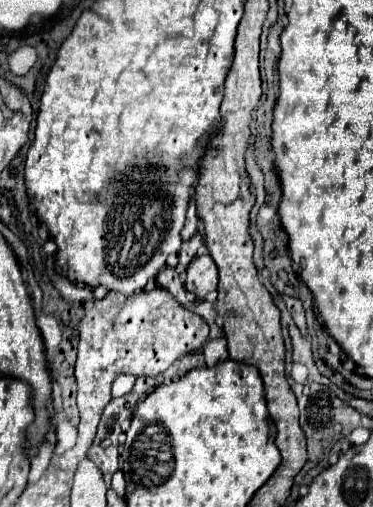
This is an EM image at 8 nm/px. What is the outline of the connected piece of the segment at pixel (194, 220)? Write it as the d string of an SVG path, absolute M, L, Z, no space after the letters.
M190 203L188 207L188 213L186 213L186 225L182 229L182 239L188 241L190 237L194 237L198 231L198 213L196 213L196 205Z

